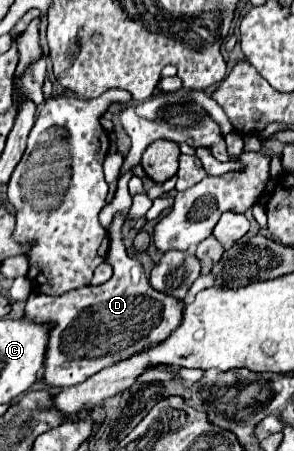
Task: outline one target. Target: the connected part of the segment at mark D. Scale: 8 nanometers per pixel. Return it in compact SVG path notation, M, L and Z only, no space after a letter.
M117 214L109 228L111 246L107 252L107 262L113 266L111 280L101 286L83 286L81 290L71 290L71 294L65 294L63 298L51 298L45 294L31 294L27 298L25 318L33 320L35 324L53 324L41 376L45 386L75 386L107 366L165 342L183 322L185 302L157 292L149 284L139 260L127 254L121 242L123 222L123 214Z

